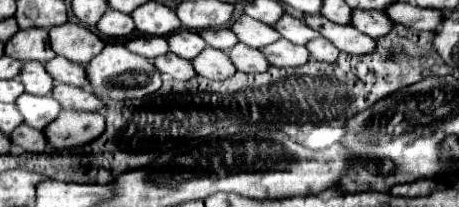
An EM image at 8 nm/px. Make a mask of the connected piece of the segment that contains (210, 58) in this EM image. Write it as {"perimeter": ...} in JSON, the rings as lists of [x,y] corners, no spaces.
{"perimeter":[[[202,49],[202,53],[198,53],[194,59],[192,59],[192,65],[194,65],[194,71],[200,73],[200,77],[206,77],[206,79],[214,79],[214,81],[222,81],[222,79],[228,79],[230,75],[236,73],[232,61],[226,57],[224,51],[218,51],[218,49]]]}

